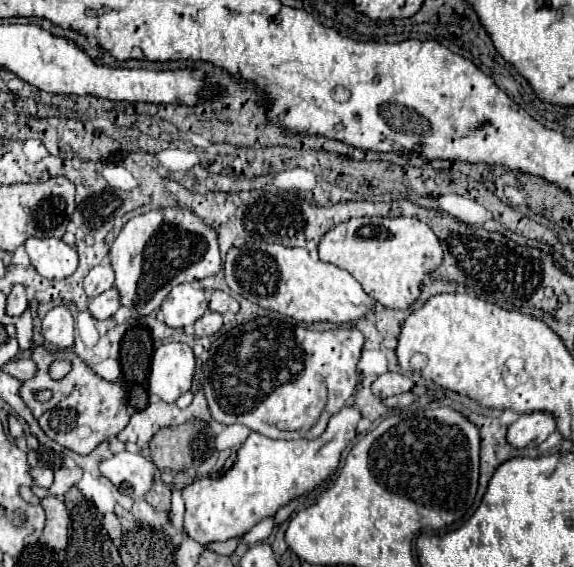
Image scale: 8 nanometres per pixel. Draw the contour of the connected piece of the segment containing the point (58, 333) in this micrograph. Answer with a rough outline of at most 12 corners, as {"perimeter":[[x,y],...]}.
{"perimeter":[[65,305],[41,321],[45,343],[73,345],[73,317]]}

